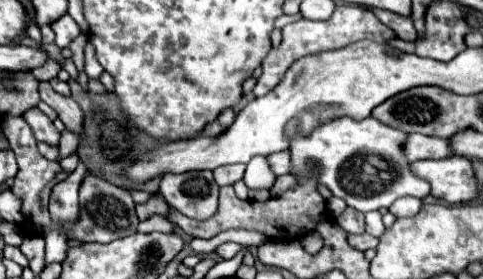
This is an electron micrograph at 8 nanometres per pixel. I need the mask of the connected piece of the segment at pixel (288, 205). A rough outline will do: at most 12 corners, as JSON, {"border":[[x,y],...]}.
{"border":[[300,177],[264,203],[220,187],[206,221],[170,211],[184,233],[210,239],[232,227],[300,239],[328,219],[318,181]]}

